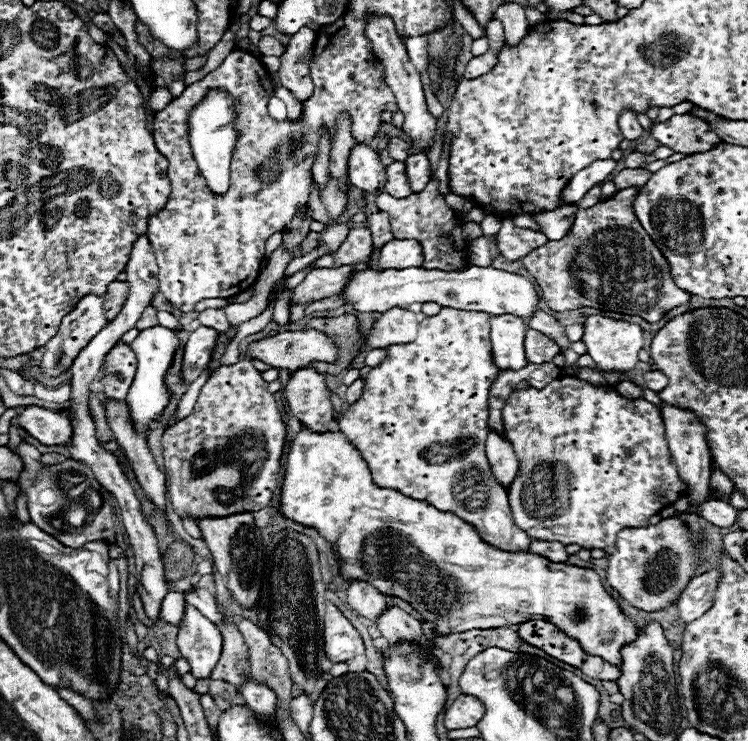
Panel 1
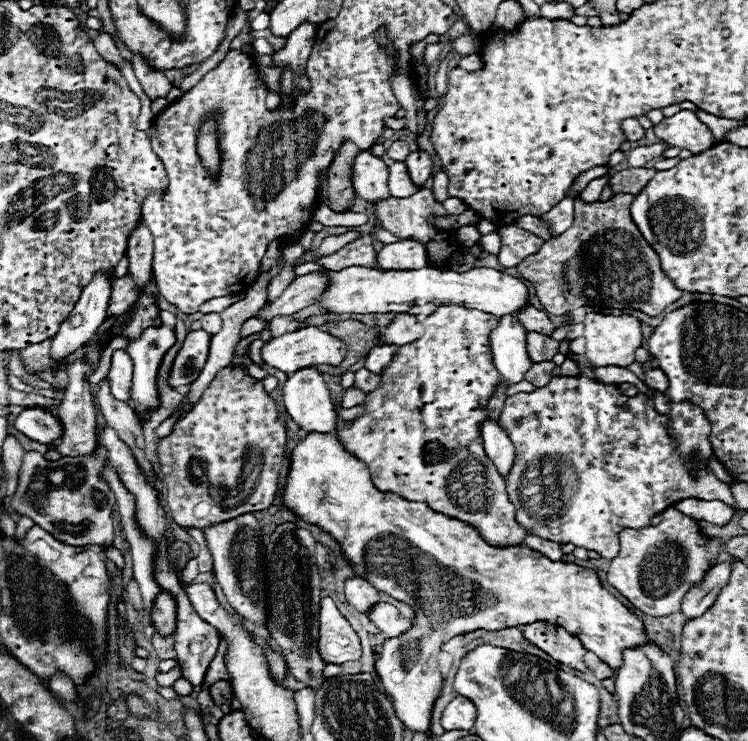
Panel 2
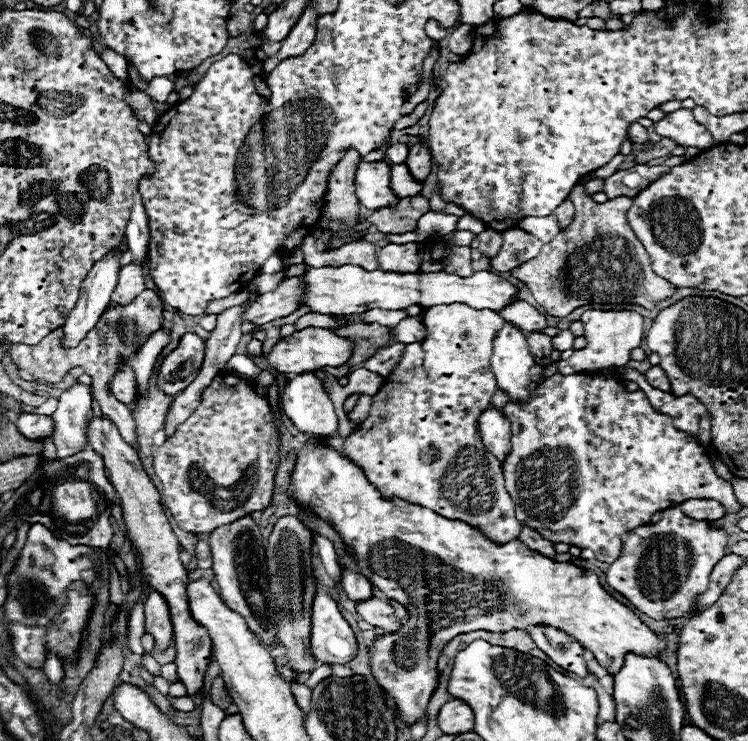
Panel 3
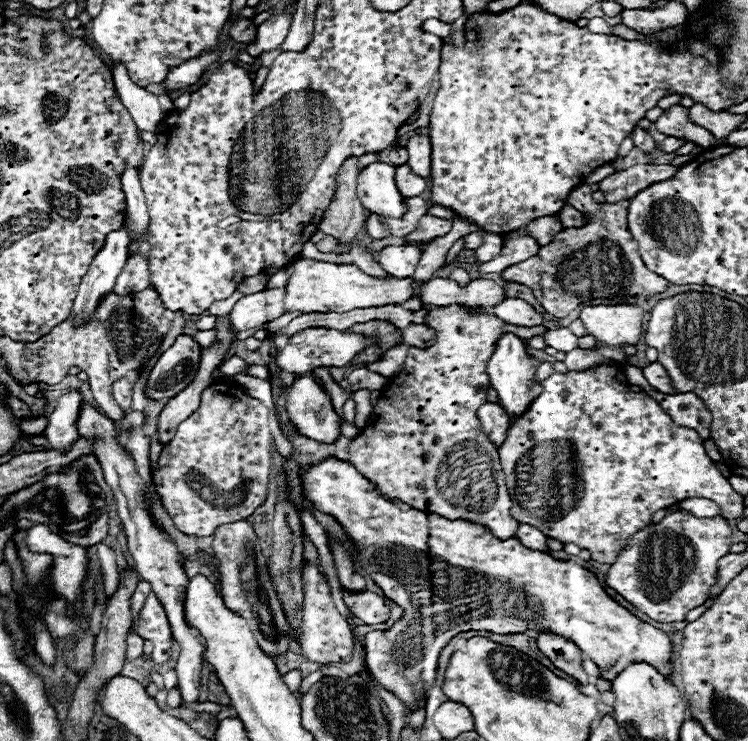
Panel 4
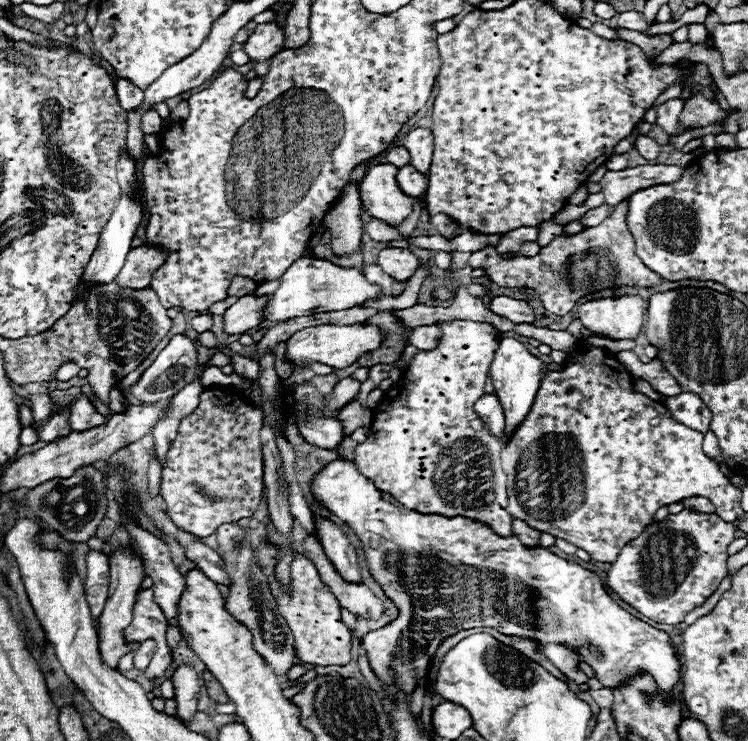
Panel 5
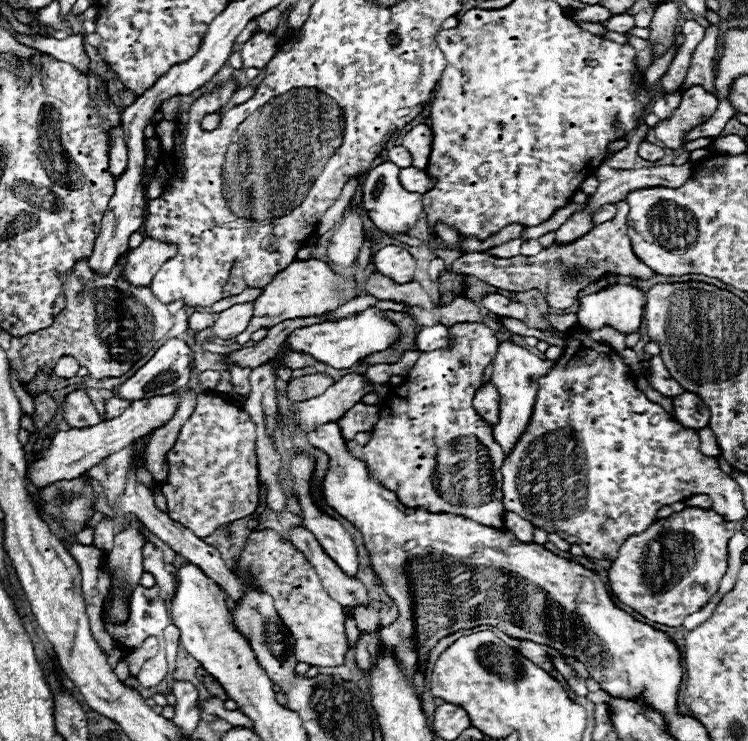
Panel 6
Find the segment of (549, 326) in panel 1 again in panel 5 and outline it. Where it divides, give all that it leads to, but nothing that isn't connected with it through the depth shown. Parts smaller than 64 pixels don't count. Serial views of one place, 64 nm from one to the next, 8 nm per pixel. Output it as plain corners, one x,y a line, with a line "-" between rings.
496,296
490,300
488,306
494,314
508,318
510,322
526,322
532,324
534,322
534,312
530,308
530,304
526,300
516,300
516,298
508,298
508,296

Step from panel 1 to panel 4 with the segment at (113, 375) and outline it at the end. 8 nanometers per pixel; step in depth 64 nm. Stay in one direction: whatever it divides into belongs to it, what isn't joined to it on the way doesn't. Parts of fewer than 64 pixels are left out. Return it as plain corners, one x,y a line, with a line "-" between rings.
120,378
116,380
114,388
112,388
112,394
114,394
114,400
118,402
120,410
128,412
130,410
130,404
132,404
132,388
130,388
130,380
128,378

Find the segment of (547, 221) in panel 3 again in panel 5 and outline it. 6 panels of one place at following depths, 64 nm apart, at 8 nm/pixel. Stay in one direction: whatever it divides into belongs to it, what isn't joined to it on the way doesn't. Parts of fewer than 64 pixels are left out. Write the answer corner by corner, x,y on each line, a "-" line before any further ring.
552,220
550,222
544,222
544,224
540,224
540,234
538,234
538,244
540,246
548,246
554,238
560,236
562,234
562,226
556,226
556,224
552,224

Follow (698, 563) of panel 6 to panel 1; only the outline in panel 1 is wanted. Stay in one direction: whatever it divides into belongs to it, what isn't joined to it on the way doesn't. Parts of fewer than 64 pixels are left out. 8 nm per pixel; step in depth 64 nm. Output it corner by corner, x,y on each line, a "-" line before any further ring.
674,514
656,526
622,530
616,538
616,552
608,556
606,580
634,608
644,612
666,610
680,598
694,576
698,554
700,550
688,526

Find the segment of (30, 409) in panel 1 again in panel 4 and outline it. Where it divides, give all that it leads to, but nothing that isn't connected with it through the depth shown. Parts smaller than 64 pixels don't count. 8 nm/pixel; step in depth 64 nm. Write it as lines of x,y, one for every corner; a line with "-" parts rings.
44,416
22,420
22,432
26,432
26,434
42,434
46,424
48,424
48,420

